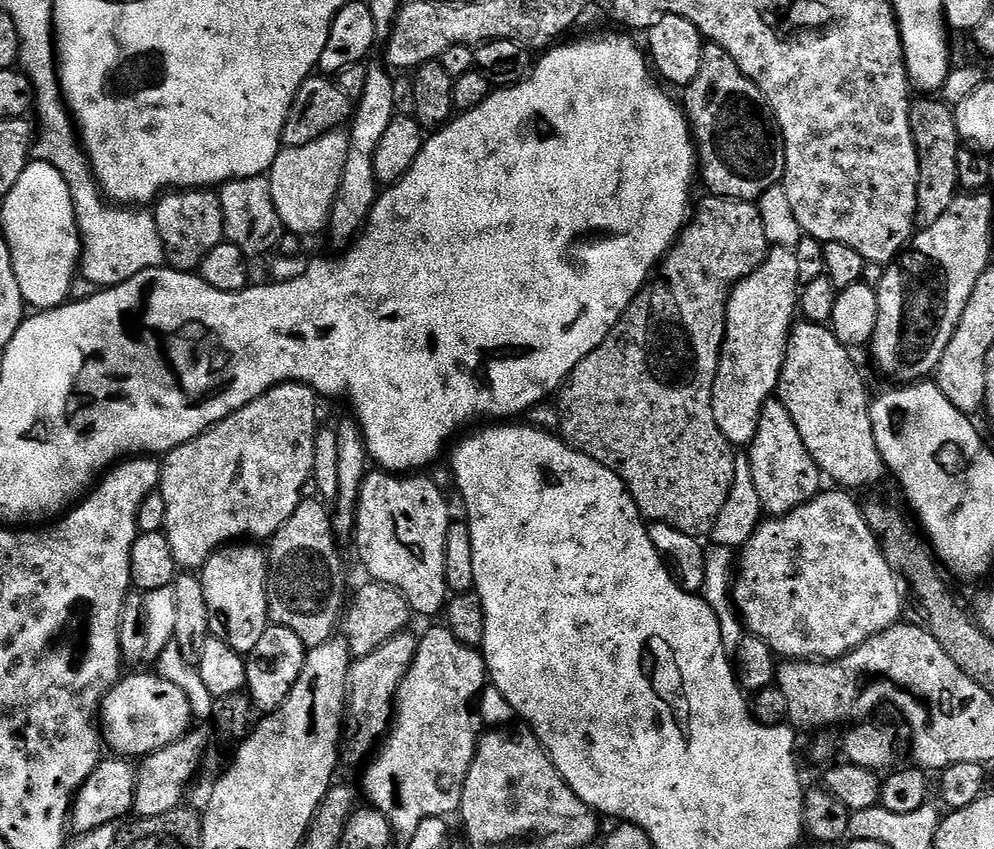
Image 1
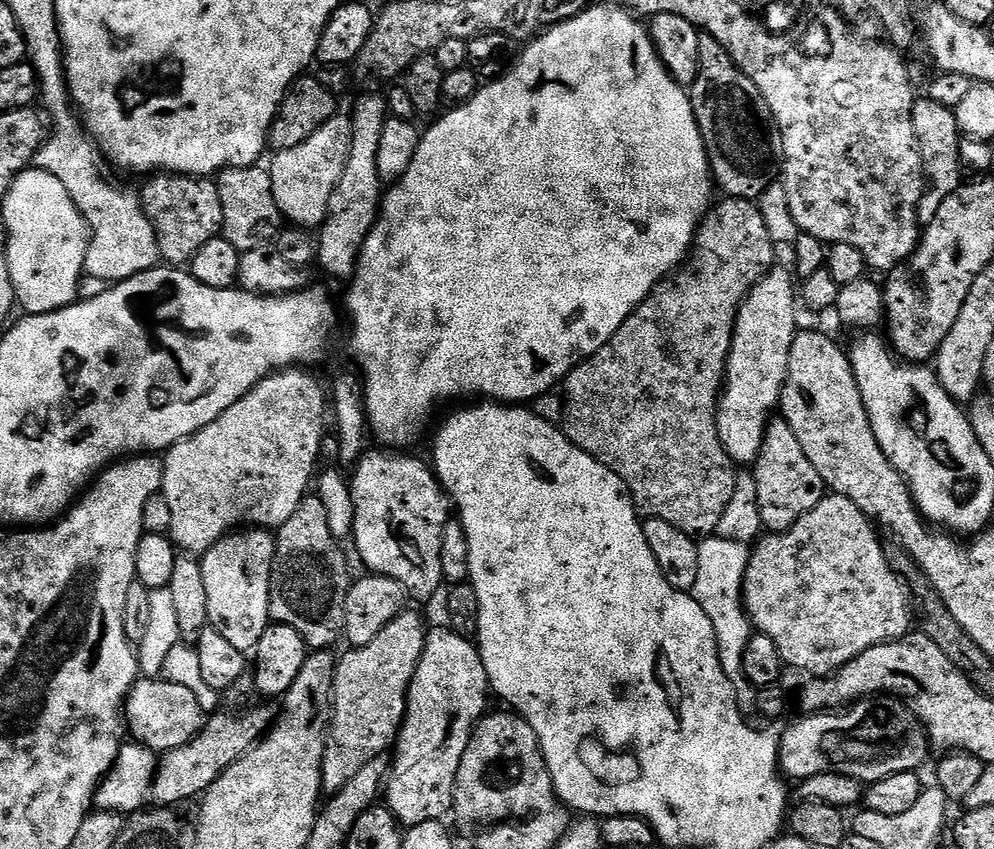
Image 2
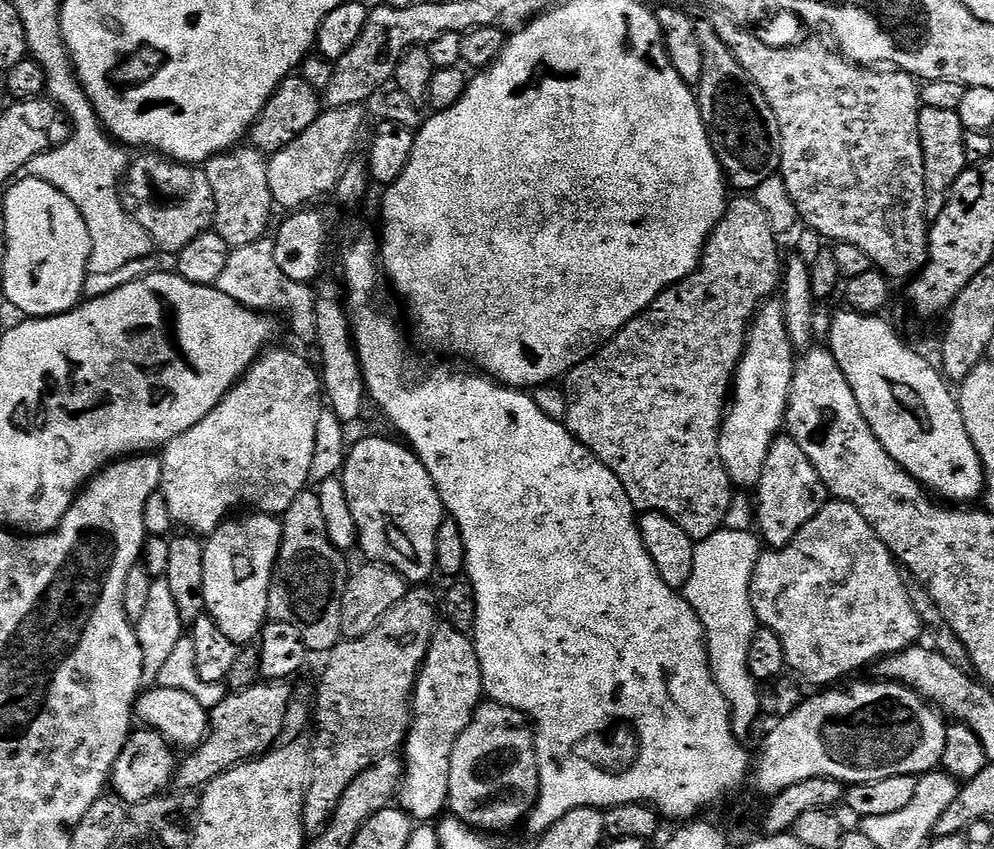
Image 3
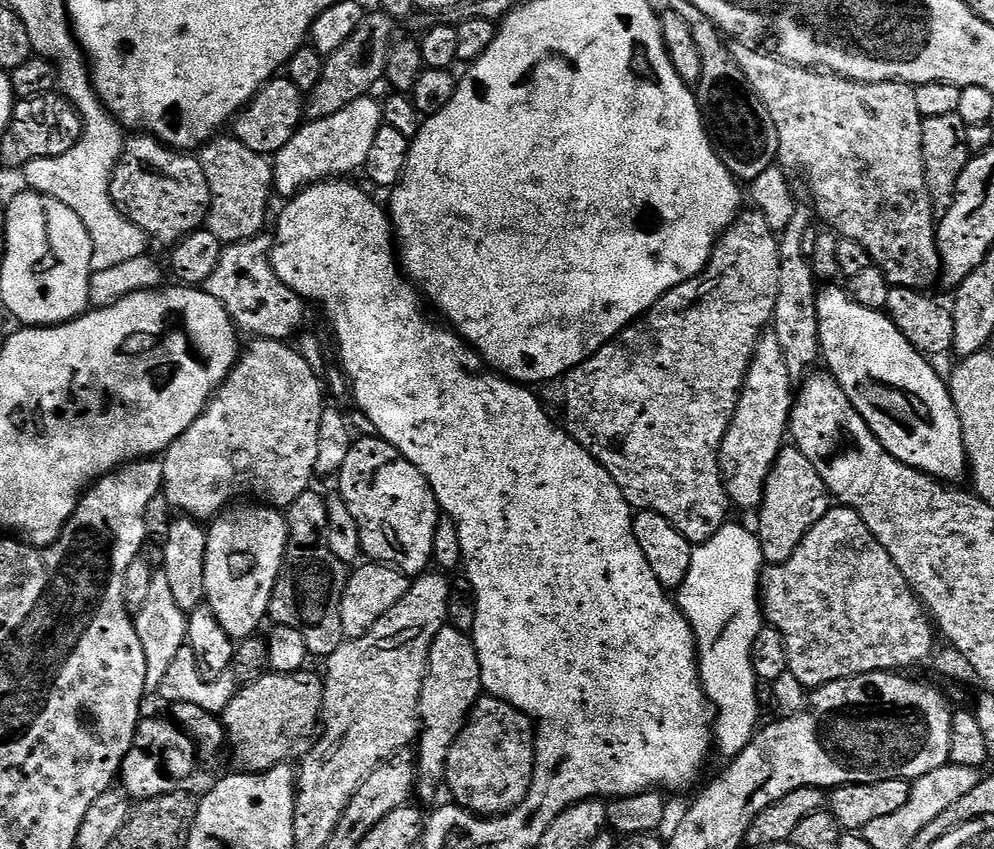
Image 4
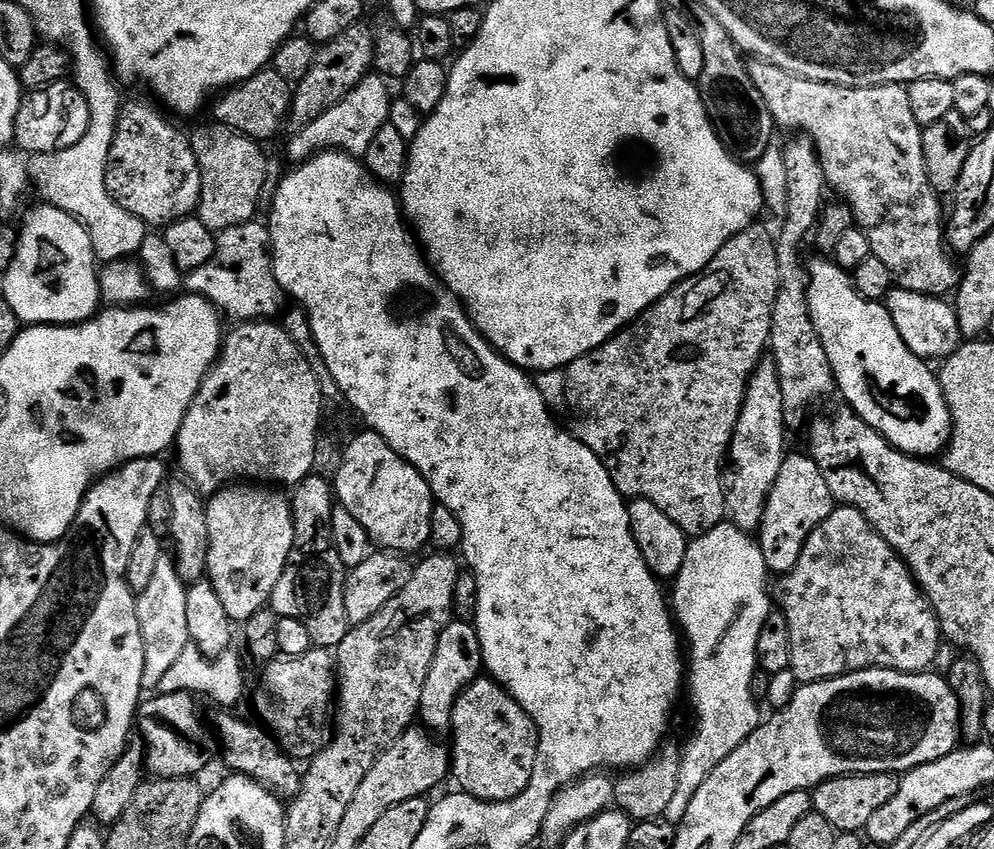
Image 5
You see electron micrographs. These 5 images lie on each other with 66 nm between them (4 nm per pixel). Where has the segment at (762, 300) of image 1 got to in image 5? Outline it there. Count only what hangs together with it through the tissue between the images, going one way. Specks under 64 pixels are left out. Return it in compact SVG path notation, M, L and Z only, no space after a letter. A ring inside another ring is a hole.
M764 358L756 365L755 372L748 379L744 404L740 407L740 417L730 445L730 460L733 460L732 481L729 479L726 484L726 512L731 523L743 532L752 534L760 527L774 478L778 476L778 470L786 455L784 432L786 433L786 425L782 386L775 363Z

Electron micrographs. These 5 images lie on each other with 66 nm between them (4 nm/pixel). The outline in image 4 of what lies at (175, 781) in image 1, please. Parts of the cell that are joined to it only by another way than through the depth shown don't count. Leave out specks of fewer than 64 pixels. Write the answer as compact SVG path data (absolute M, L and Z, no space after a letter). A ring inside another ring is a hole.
M269 671L234 692L232 701L222 713L222 720L230 744L232 740L232 756L240 767L237 769L255 774L291 761L292 747L317 731L324 682L317 673L315 676L308 671Z

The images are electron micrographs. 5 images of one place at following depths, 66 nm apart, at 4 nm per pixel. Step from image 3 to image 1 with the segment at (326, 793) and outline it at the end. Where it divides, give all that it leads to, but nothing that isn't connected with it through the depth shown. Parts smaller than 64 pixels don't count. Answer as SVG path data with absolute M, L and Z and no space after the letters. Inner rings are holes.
M408 630L400 631L394 638L382 642L382 646L378 646L370 654L353 659L348 665L342 748L356 760L363 761L383 741L394 719L396 691L400 689L402 678L408 673L408 667L416 657L418 640L410 633Z

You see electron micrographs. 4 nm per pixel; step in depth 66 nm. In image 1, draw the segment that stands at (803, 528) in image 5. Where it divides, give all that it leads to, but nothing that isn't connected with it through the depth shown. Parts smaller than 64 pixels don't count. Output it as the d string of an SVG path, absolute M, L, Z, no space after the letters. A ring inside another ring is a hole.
M779 398L767 400L762 406L758 428L751 444L747 445L746 455L750 462L750 474L754 474L754 486L758 486L758 498L769 517L790 514L798 506L820 495L820 467L814 458L810 458L810 450L806 450L802 434L798 434L798 426L794 426L794 418L790 418L790 410L782 406Z

